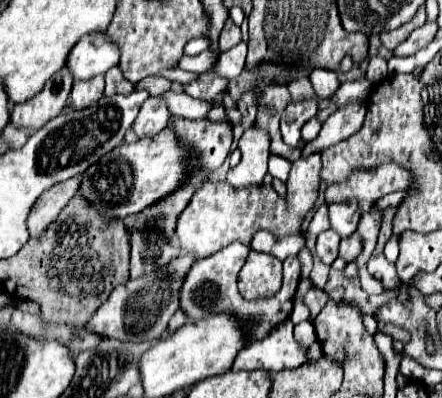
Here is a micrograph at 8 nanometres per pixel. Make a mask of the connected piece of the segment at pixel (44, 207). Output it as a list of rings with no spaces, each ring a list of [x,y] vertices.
[[[73,176],[61,184],[55,184],[35,200],[35,204],[29,212],[29,218],[27,218],[27,228],[29,228],[31,240],[37,240],[47,230],[47,226],[53,220],[57,220],[57,214],[77,194],[79,180],[81,180],[79,176]]]

